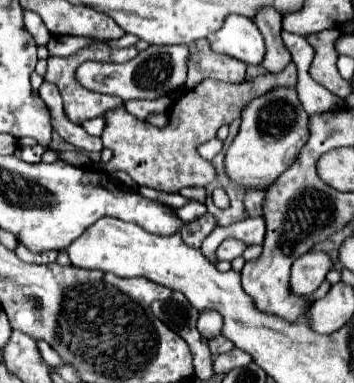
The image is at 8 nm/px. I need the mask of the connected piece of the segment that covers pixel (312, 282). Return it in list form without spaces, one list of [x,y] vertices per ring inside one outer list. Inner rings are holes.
[[[309,251],[291,265],[289,289],[297,297],[311,297],[311,293],[325,281],[331,269],[331,259],[321,251]]]

